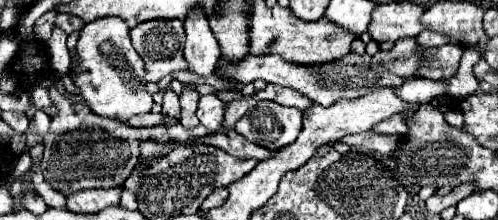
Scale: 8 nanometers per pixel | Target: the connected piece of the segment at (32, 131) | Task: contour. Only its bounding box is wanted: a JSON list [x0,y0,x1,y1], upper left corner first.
[27,110,51,150]

